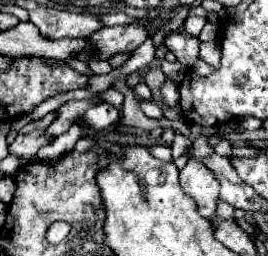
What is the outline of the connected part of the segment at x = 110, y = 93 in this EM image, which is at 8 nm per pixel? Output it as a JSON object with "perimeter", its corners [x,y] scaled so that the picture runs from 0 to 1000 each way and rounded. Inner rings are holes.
{"perimeter":[[[410,340],[410,348],[373,367],[381,395],[399,398],[437,422],[440,430],[455,426],[463,398],[463,375],[437,348]]]}

